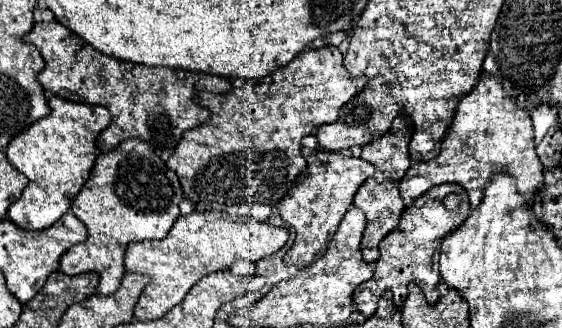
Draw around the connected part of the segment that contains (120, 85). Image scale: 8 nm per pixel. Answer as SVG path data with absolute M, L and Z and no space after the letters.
M56 20L36 22L24 40L34 44L46 62L38 74L38 82L44 90L72 102L102 104L110 110L112 126L96 140L100 152L108 152L128 138L150 142L156 150L174 148L182 138L182 132L196 128L210 118L210 112L192 100L196 82L200 80L200 74L196 72L134 64L106 56Z

